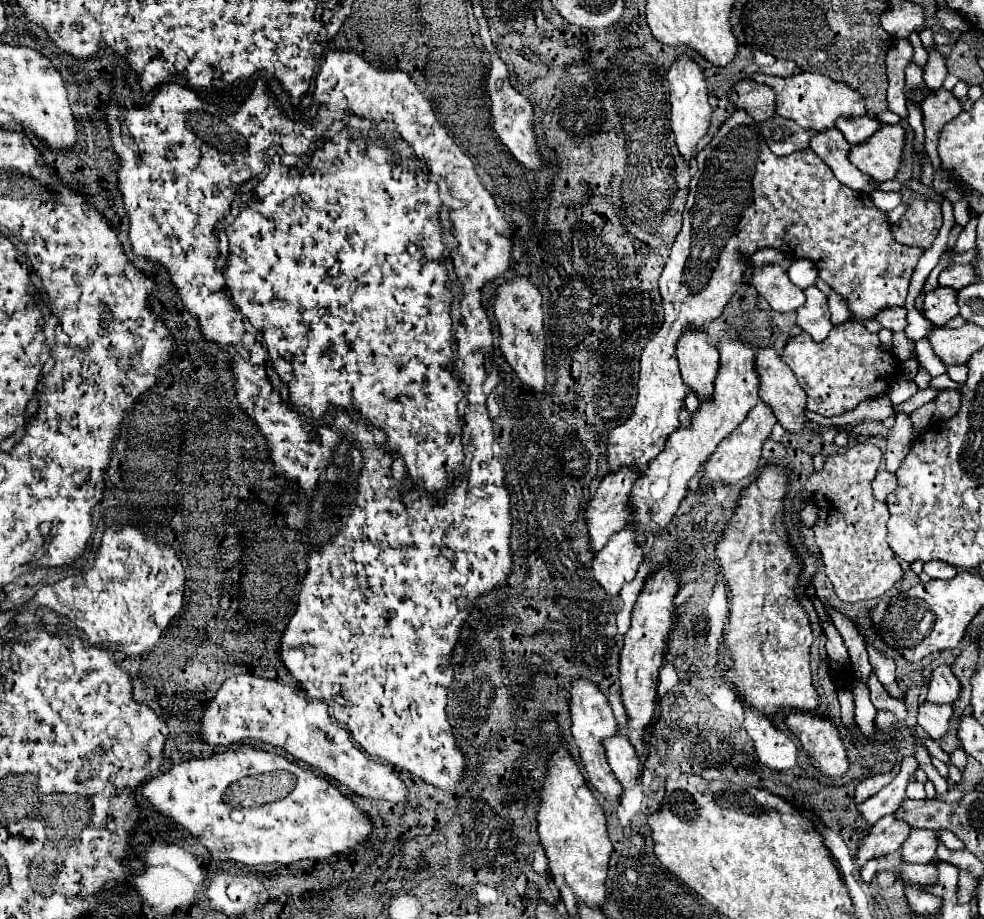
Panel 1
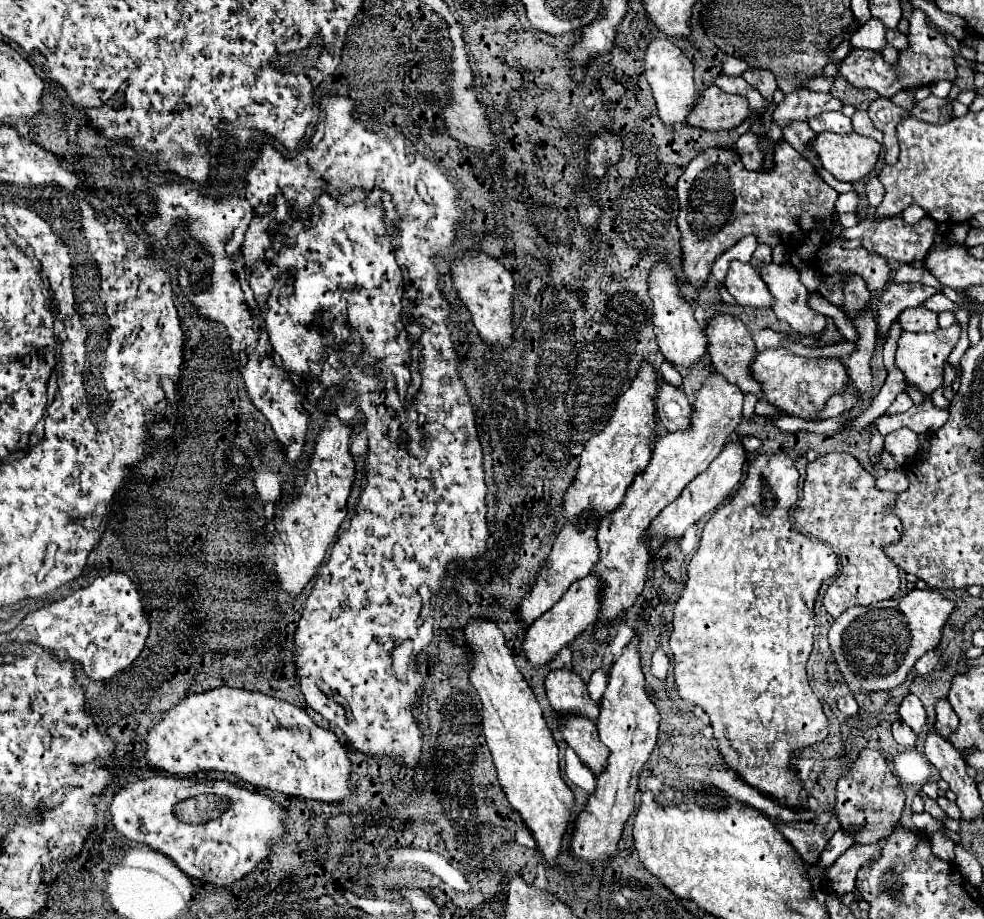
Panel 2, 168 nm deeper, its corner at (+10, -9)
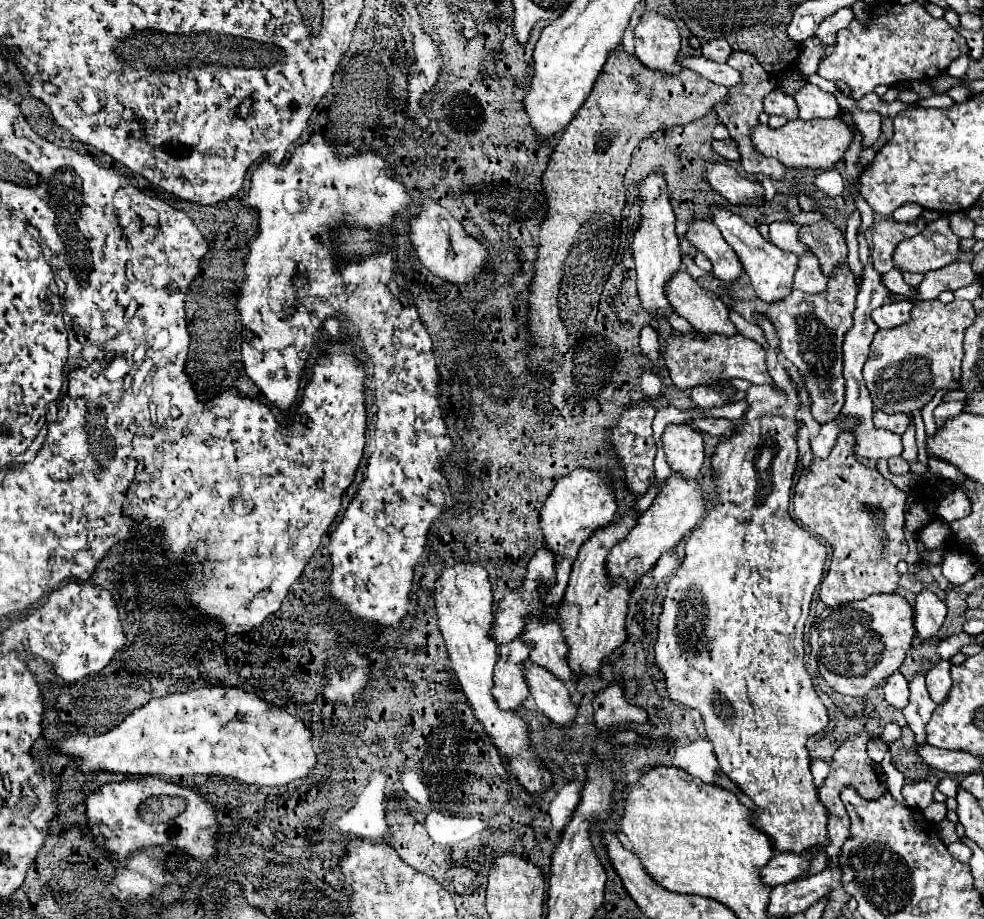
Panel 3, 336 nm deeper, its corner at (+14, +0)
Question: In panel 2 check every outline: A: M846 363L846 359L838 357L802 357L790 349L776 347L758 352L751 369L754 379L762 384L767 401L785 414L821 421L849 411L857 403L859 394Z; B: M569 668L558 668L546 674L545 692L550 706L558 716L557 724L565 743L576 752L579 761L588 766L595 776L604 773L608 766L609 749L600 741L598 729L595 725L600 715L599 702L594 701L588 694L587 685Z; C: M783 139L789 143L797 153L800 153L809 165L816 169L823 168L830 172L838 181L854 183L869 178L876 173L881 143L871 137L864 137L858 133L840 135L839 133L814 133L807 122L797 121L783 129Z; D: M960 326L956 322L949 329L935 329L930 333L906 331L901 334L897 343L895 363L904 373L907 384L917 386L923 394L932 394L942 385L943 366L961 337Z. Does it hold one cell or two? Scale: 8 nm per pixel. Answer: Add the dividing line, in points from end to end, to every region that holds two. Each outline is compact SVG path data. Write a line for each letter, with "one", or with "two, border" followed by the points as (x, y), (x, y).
A: two, border (852, 383), (844, 392), (835, 393), (826, 402), (826, 406), (818, 414), (821, 419)
B: two, border (558, 717), (565, 714), (577, 714), (579, 716), (586, 716), (594, 722)
C: two, border (817, 134), (811, 146), (816, 151), (822, 167)
D: one

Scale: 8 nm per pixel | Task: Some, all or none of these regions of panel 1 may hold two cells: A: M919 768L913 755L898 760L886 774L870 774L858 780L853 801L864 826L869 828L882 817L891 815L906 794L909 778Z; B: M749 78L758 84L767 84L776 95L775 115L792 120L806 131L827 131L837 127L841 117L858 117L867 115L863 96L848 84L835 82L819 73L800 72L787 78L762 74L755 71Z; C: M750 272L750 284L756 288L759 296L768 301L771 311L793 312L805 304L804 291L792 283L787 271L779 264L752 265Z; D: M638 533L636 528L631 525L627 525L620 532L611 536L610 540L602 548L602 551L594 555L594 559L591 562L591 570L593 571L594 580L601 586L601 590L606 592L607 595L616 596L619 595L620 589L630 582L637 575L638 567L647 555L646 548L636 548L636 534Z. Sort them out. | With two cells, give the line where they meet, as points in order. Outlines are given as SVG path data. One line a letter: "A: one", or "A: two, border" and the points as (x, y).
A: two, border (899, 760), (899, 770), (891, 782), (884, 785), (857, 806)
B: one
C: one
D: one

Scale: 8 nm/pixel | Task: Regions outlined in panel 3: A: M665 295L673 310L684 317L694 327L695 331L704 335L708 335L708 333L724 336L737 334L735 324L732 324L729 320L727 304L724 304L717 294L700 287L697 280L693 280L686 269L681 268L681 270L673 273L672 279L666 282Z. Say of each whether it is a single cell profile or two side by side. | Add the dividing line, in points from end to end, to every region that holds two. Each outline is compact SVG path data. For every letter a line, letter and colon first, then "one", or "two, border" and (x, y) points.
A: one

